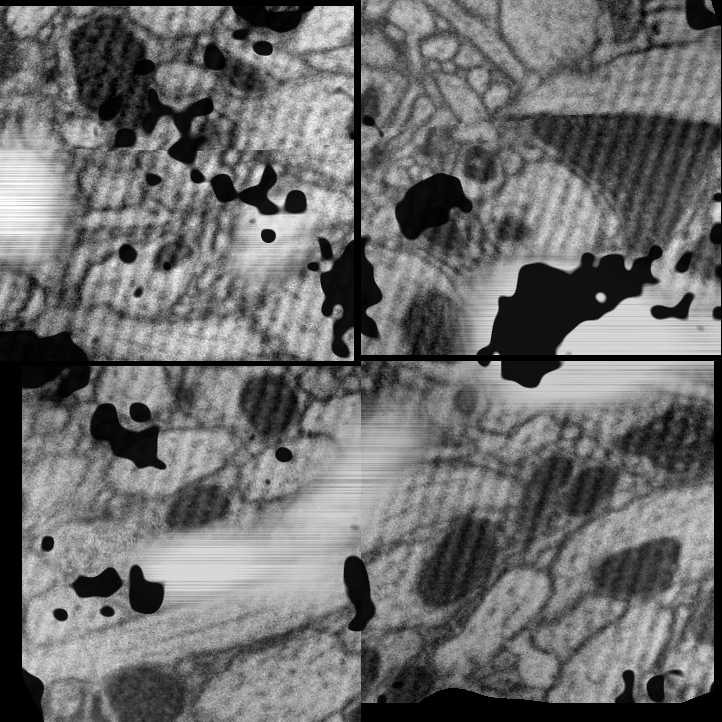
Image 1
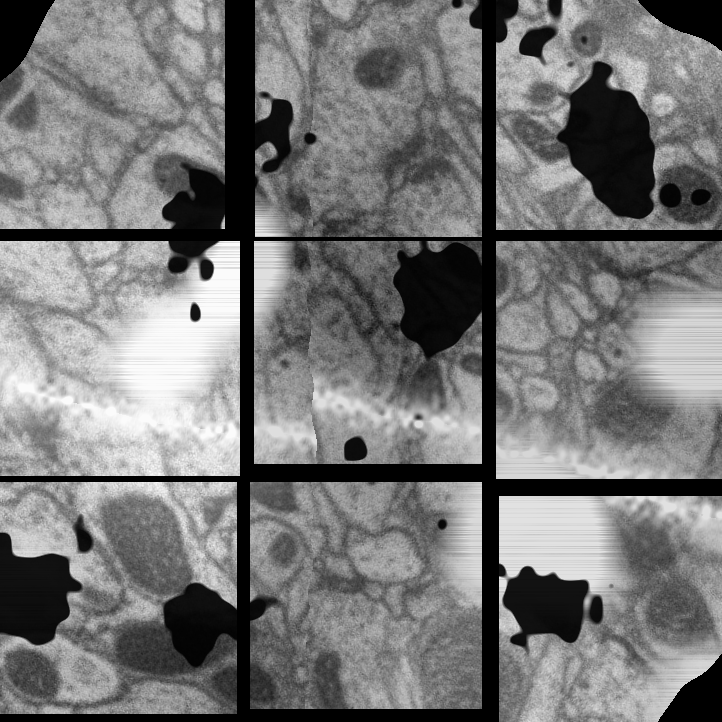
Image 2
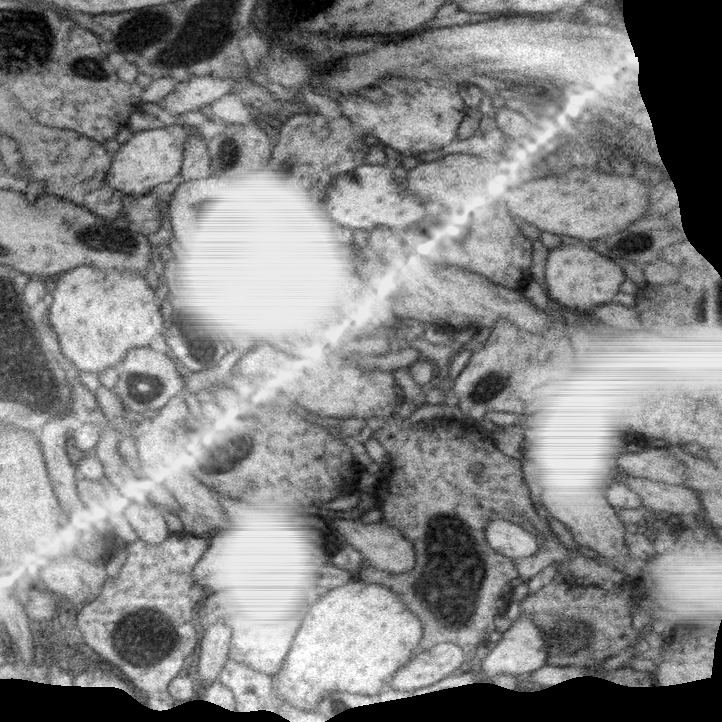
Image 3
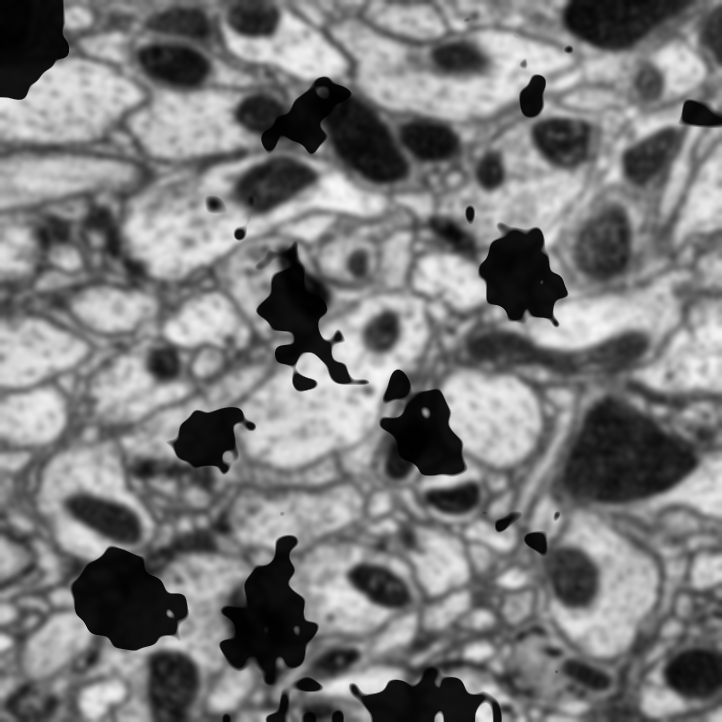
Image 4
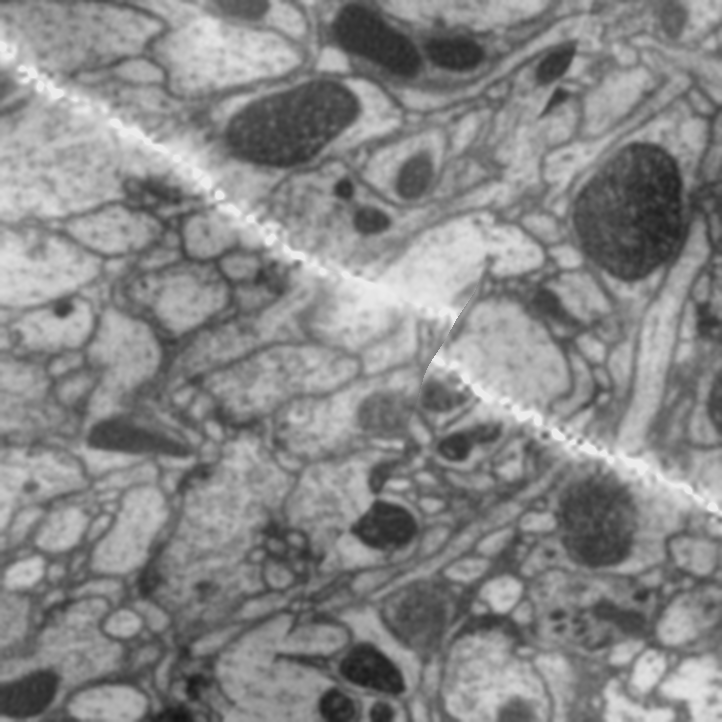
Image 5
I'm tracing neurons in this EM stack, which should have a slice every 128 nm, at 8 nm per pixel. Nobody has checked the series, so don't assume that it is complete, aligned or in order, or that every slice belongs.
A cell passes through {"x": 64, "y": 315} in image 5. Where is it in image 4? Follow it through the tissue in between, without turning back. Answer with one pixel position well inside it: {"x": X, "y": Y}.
{"x": 28, "y": 420}

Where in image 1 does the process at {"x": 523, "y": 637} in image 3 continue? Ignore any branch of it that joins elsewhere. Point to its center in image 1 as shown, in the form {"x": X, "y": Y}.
{"x": 24, "y": 16}

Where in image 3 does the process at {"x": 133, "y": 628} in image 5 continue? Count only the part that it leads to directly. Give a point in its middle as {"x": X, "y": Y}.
{"x": 506, "y": 539}

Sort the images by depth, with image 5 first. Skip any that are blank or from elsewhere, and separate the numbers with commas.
5, 2, 4, 3, 1

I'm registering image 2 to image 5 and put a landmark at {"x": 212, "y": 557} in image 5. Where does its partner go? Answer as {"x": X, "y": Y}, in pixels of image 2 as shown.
{"x": 357, "y": 101}

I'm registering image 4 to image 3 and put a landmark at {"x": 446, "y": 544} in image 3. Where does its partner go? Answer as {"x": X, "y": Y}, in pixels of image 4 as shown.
{"x": 182, "y": 688}

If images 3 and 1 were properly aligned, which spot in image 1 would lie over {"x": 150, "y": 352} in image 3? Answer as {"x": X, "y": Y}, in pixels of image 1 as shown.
{"x": 484, "y": 207}

